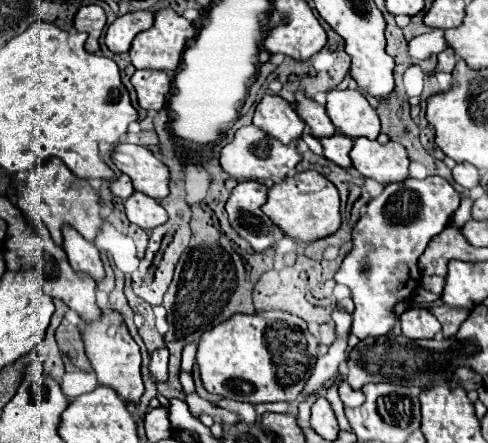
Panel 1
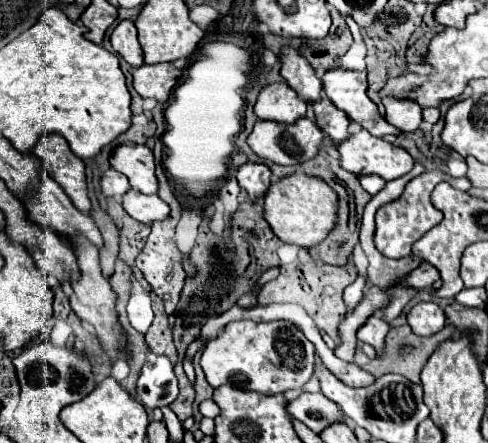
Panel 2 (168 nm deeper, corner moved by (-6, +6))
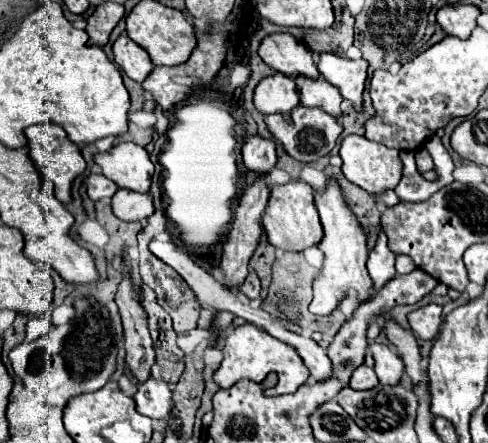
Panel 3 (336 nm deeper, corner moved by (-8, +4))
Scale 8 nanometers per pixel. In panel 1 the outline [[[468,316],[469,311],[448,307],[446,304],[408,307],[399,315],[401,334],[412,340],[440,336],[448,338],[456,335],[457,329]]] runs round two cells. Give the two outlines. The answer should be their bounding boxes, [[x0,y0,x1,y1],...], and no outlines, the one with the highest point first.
[[427,304,469,338],[399,306,441,339]]

